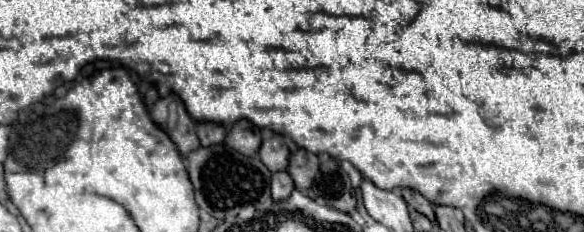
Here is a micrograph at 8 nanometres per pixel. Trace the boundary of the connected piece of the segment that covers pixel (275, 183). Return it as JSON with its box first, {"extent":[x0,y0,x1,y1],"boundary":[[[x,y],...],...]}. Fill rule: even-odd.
{"extent":[272,172,294,202],"boundary":[[[278,172],[278,174],[272,174],[272,200],[274,202],[284,202],[288,200],[288,196],[292,194],[294,190],[294,182],[290,178],[288,172]]]}

